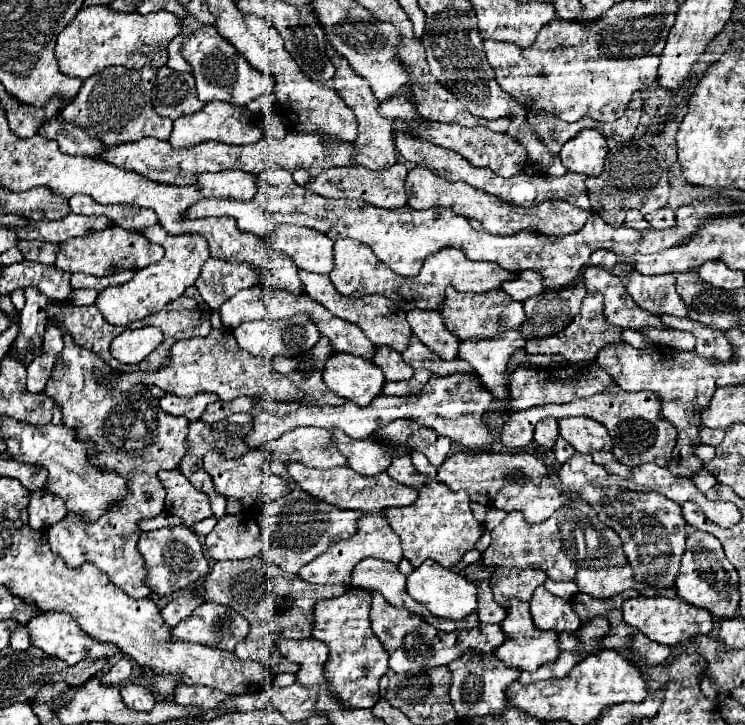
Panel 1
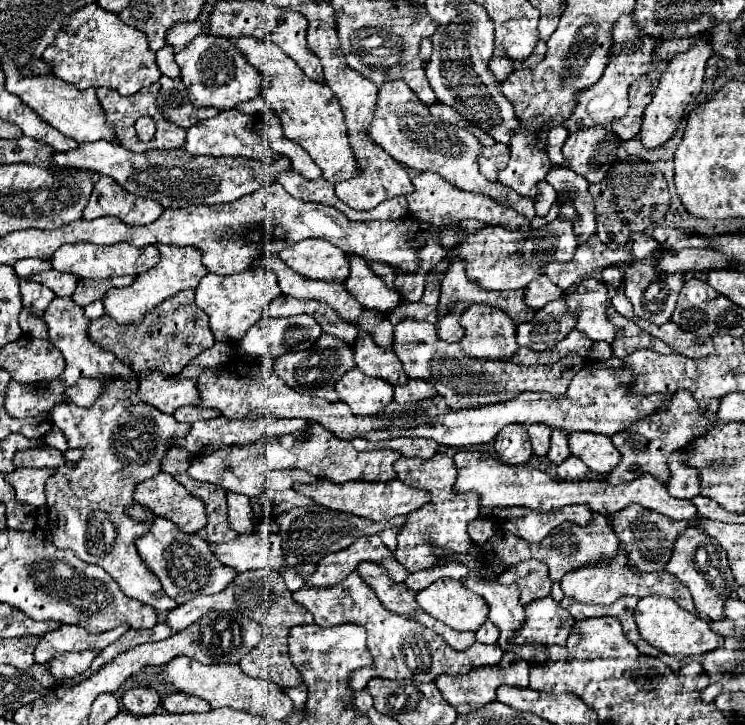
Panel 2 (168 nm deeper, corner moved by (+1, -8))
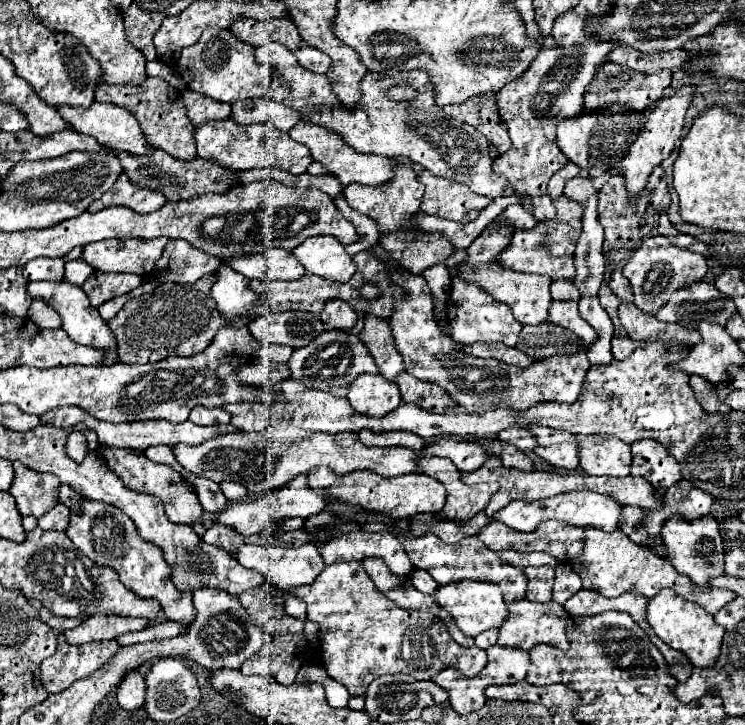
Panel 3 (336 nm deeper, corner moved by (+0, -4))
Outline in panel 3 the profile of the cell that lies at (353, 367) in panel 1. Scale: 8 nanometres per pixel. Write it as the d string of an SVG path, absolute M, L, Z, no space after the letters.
M363 373L349 385L349 395L353 409L371 417L383 417L401 405L401 395L397 383L385 381L381 375Z

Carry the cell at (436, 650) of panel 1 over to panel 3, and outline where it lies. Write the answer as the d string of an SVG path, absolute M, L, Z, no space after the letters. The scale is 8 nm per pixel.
M361 561L327 565L313 585L289 593L307 605L307 619L319 625L323 663L329 677L339 681L351 695L365 695L369 683L387 673L433 679L439 671L455 667L465 677L475 677L487 665L487 653L475 645L457 645L439 617L427 611L399 609L379 593Z

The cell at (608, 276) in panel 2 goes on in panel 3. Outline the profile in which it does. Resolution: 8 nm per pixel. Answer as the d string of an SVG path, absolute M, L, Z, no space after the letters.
M615 269L613 271L613 275L611 275L611 279L609 279L609 287L611 287L611 291L619 297L619 301L633 301L633 293L631 293L631 289L629 289L629 281L623 277L623 273L621 273L621 269Z

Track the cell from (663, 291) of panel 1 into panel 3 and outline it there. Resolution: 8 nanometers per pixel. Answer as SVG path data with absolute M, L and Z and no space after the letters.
M645 241L641 249L637 249L631 259L623 265L623 275L629 279L631 283L631 289L633 289L633 295L635 295L635 305L645 311L645 313L657 313L665 301L669 301L671 293L685 287L685 285L691 285L699 279L705 277L707 273L707 259L701 255L701 253L693 253L693 251L687 251L687 249L679 249L679 247L663 247L657 245L657 247L649 247L649 241Z

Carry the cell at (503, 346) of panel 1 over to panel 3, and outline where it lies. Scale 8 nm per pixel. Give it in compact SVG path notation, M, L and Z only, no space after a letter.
M459 249L455 251L447 261L445 267L451 273L453 285L451 285L451 297L447 301L447 321L453 329L453 341L459 345L471 345L475 341L485 341L485 343L505 343L505 345L515 345L517 337L521 333L521 323L513 317L513 311L505 303L491 301L491 295L485 293L479 285L473 285L465 279L459 277L459 265L467 261L467 251Z

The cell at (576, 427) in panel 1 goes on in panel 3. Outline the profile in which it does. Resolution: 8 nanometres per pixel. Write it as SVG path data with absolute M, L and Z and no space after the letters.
M587 437L581 441L581 467L587 475L625 477L631 469L631 447L617 437Z

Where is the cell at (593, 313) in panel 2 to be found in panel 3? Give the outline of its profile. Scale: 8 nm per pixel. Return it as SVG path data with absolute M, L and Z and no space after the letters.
M553 301L553 305L549 307L547 323L553 323L553 325L565 327L565 329L577 333L583 339L583 347L589 347L595 343L597 333L587 321L583 321L579 317L575 301Z

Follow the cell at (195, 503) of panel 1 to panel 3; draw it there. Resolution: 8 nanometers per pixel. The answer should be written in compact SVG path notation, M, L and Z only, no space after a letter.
M101 445L99 449L103 451L103 457L105 457L107 465L125 481L125 485L129 489L161 497L161 501L165 505L167 519L171 523L185 523L185 525L189 525L189 523L203 523L203 507L201 507L199 499L197 499L197 493L183 485L183 479L175 473L175 469L169 469L169 465L153 463L143 453L137 453L137 451L113 449L109 445Z

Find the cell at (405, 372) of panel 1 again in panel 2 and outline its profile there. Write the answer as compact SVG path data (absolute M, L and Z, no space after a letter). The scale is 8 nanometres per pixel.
M364 331L358 333L356 345L354 345L354 359L356 367L370 377L380 377L388 381L390 385L406 385L408 377L400 365L400 359L394 351L380 349L372 337Z

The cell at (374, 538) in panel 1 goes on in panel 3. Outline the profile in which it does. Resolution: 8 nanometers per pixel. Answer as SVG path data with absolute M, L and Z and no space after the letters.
M387 531L345 533L345 537L335 537L329 541L329 545L321 549L321 557L325 565L381 557L387 563L389 571L397 577L407 577L413 571L407 553L401 549L401 541Z

